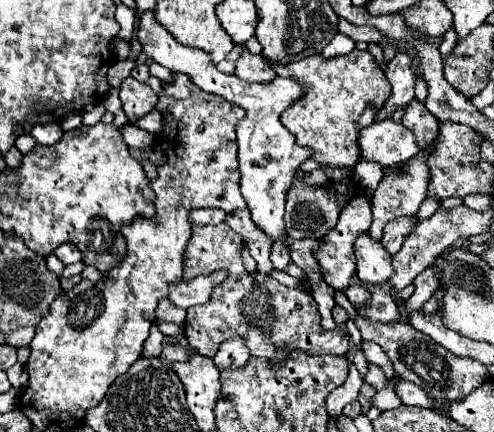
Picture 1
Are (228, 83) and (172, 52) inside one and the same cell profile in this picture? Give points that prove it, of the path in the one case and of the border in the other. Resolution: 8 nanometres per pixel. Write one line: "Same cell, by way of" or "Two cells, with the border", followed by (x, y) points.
Same cell, by way of (209, 72), (191, 61)

